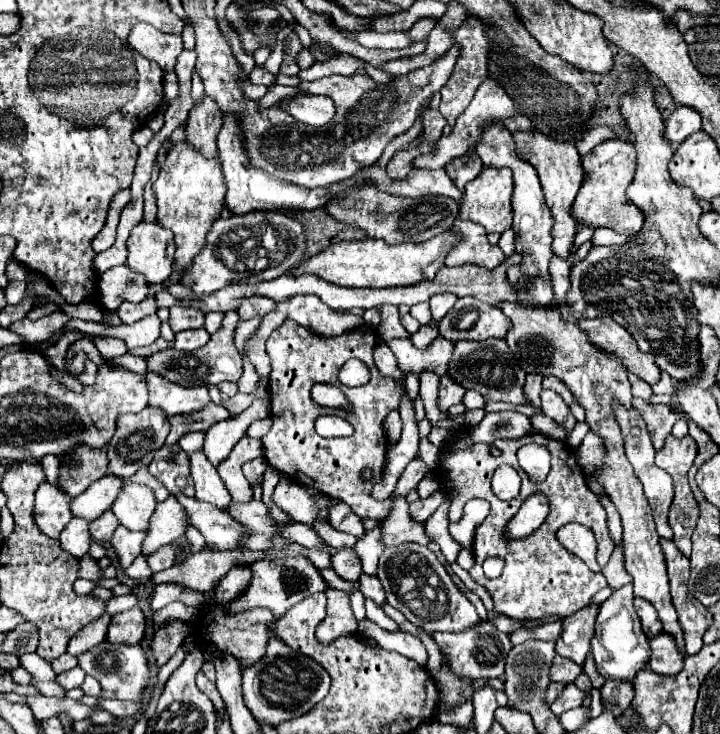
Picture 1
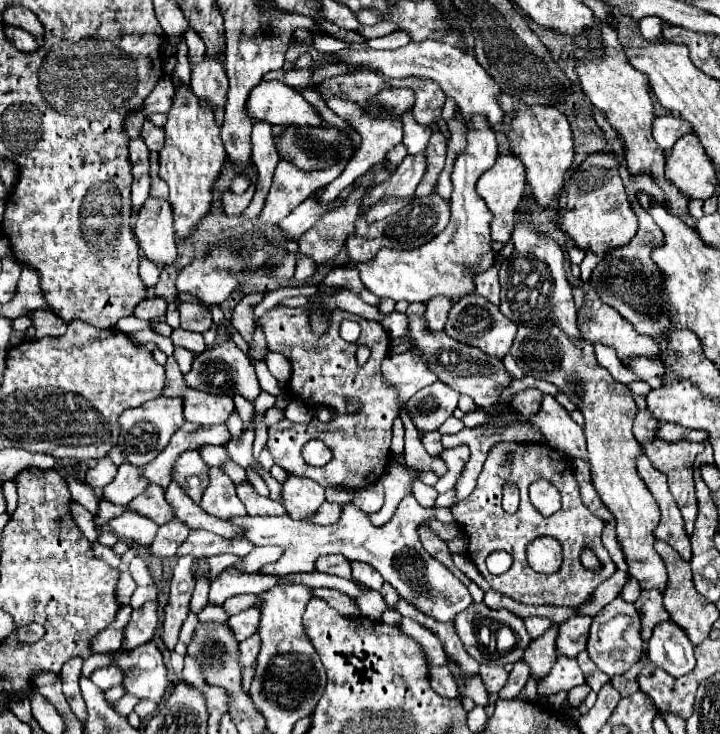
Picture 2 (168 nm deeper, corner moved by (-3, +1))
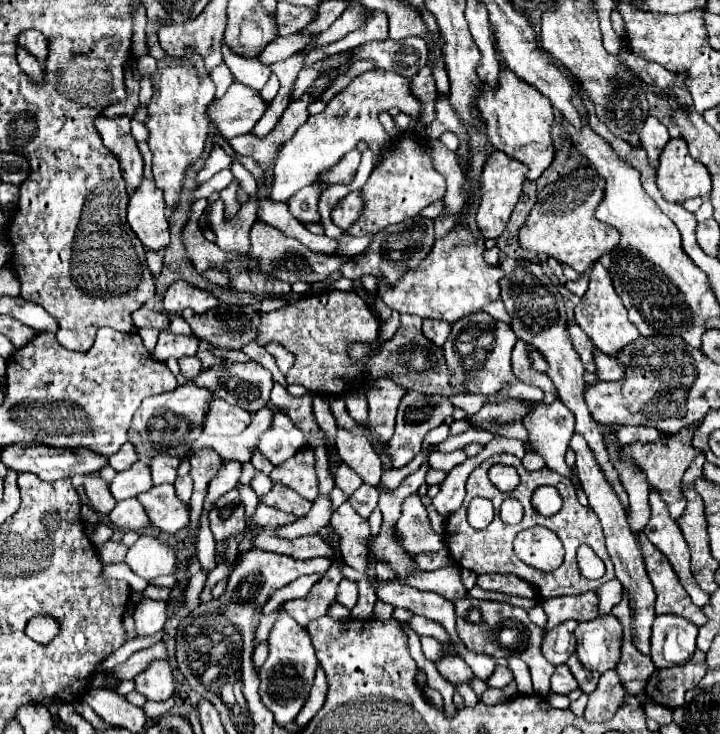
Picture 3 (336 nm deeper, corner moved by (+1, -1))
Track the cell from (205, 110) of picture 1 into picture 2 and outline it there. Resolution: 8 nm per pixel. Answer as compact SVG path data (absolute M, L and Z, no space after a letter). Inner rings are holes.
M205 55L203 63L191 65L191 91L203 99L203 107L211 107L213 113L227 103L227 75L223 65Z

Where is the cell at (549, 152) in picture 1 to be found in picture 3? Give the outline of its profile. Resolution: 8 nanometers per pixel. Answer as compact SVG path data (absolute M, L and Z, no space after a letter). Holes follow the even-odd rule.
M501 69L497 83L499 83L497 87L489 87L487 83L483 83L483 93L477 101L481 117L487 127L487 135L495 149L527 165L529 167L527 179L535 181L541 177L541 173L551 165L555 157L555 147L551 141L553 105L547 97L543 97L543 93L521 81L509 69Z

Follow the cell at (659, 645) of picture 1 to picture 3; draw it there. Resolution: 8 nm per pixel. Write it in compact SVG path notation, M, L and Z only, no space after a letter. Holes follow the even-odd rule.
M659 615L653 623L651 661L657 669L683 665L695 651L697 625L679 615Z

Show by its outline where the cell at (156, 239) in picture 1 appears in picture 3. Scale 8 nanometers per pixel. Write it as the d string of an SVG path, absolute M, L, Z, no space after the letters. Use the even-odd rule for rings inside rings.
M143 177L139 189L129 195L127 223L141 239L145 249L161 251L169 243L169 223L165 215L163 191L153 179Z

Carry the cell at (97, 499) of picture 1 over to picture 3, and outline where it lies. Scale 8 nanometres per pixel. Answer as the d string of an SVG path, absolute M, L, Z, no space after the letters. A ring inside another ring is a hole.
M137 461L127 471L117 473L109 487L111 487L111 493L113 493L115 499L137 497L139 493L145 493L145 491L149 491L153 487L151 469L149 469L147 463Z

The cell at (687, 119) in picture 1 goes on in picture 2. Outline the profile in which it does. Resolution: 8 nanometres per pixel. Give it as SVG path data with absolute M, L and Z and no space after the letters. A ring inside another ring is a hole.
M665 115L665 117L657 117L653 121L653 139L657 141L657 145L663 151L671 151L671 147L683 137L691 133L689 123L683 123L683 119L675 117L675 115Z

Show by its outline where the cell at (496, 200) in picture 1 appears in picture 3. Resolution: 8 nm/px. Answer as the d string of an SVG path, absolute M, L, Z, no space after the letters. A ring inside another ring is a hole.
M495 149L491 153L491 157L485 165L485 171L483 171L483 179L481 179L483 199L481 199L481 205L477 211L477 227L485 239L497 239L503 233L503 229L511 217L511 211L515 209L515 205L519 201L525 173L527 173L527 167L523 163L507 157L503 151Z

